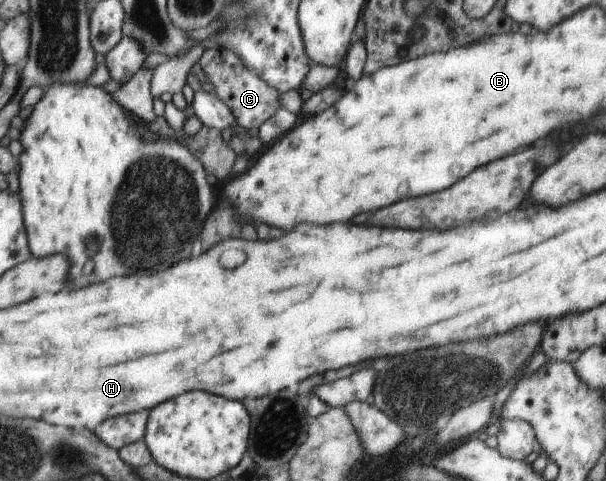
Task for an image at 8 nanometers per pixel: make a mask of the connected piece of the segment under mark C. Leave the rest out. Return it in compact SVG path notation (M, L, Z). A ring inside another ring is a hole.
M228 48L204 49L199 64L205 76L214 84L214 92L222 100L225 109L231 111L238 125L245 130L259 128L283 107L279 100L281 93L248 70L240 57L232 50Z

